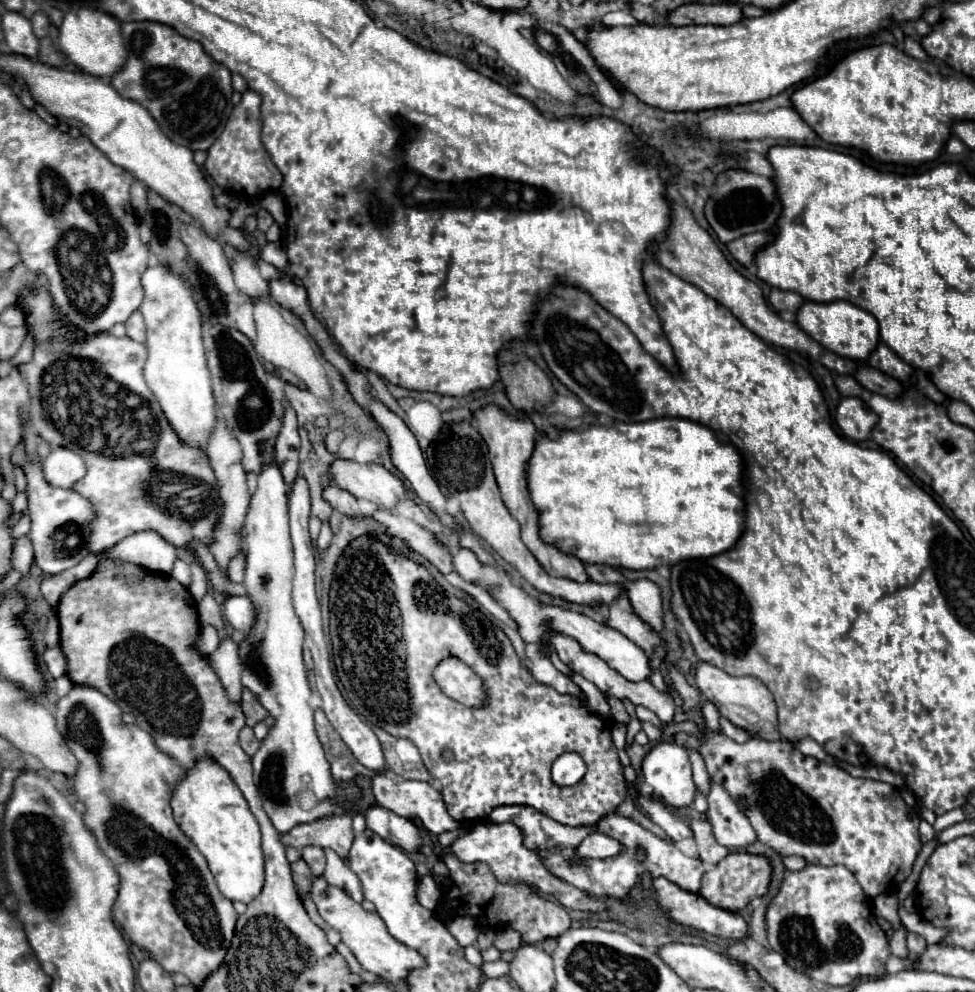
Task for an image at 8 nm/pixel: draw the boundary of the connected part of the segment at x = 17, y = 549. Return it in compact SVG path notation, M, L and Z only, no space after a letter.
M22 536L22 538L18 538L18 540L16 540L16 544L14 544L12 564L14 564L14 568L22 574L22 578L28 578L32 562L34 562L32 542L30 542L30 538L28 538L28 536Z

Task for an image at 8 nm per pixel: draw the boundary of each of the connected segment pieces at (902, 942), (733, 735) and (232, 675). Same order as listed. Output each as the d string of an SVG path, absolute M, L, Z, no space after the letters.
M900 928L894 932L892 940L890 940L890 954L900 956L900 958L908 958L908 948L906 948L906 930Z
M720 718L720 728L722 728L724 734L726 734L730 740L734 740L734 742L746 742L746 740L750 740L750 736L746 736L746 732L742 732L740 728L734 728L726 718Z
M226 638L224 642L220 642L218 650L214 654L208 656L210 666L214 668L214 672L218 674L218 678L222 680L222 686L226 688L226 694L232 702L240 702L242 696L242 662L238 656L238 646Z

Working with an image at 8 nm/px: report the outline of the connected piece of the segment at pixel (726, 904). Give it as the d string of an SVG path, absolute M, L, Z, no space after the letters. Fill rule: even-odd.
M728 854L718 866L708 870L702 878L700 894L714 906L736 912L744 908L752 898L764 896L768 892L770 884L770 862L764 856L752 856L752 854Z

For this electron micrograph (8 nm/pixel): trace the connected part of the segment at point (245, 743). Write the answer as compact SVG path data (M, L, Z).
M244 726L244 728L240 730L240 746L244 748L244 752L246 752L248 756L254 756L254 752L260 748L260 742L254 738L254 732L252 732L250 726Z

